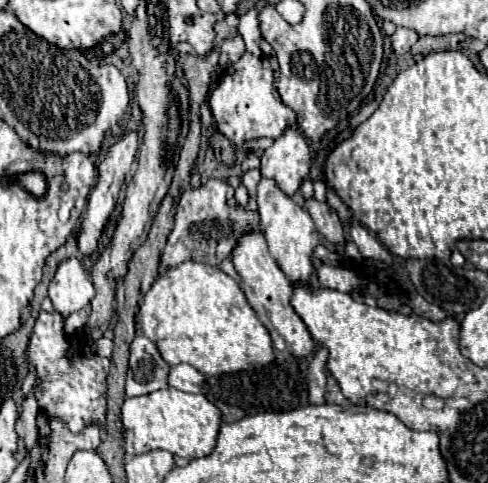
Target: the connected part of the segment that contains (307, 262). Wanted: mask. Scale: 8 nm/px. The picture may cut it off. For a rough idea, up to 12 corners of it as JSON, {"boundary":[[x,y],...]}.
{"boundary":[[274,180],[258,186],[260,230],[292,284],[310,286],[320,234]]}

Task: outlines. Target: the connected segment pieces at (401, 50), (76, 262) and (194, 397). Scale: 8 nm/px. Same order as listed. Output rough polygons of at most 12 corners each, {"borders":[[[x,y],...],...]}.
{"borders":[[[398,28],[392,36],[392,50],[408,54],[416,40],[416,32]],[[80,258],[62,260],[48,288],[56,312],[88,306],[94,284]],[[176,388],[126,398],[124,450],[208,456],[222,412]]]}

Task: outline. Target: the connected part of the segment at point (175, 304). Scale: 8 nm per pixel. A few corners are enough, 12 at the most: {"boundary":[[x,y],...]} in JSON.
{"boundary":[[220,268],[158,276],[138,332],[206,376],[274,360],[270,332]]}

